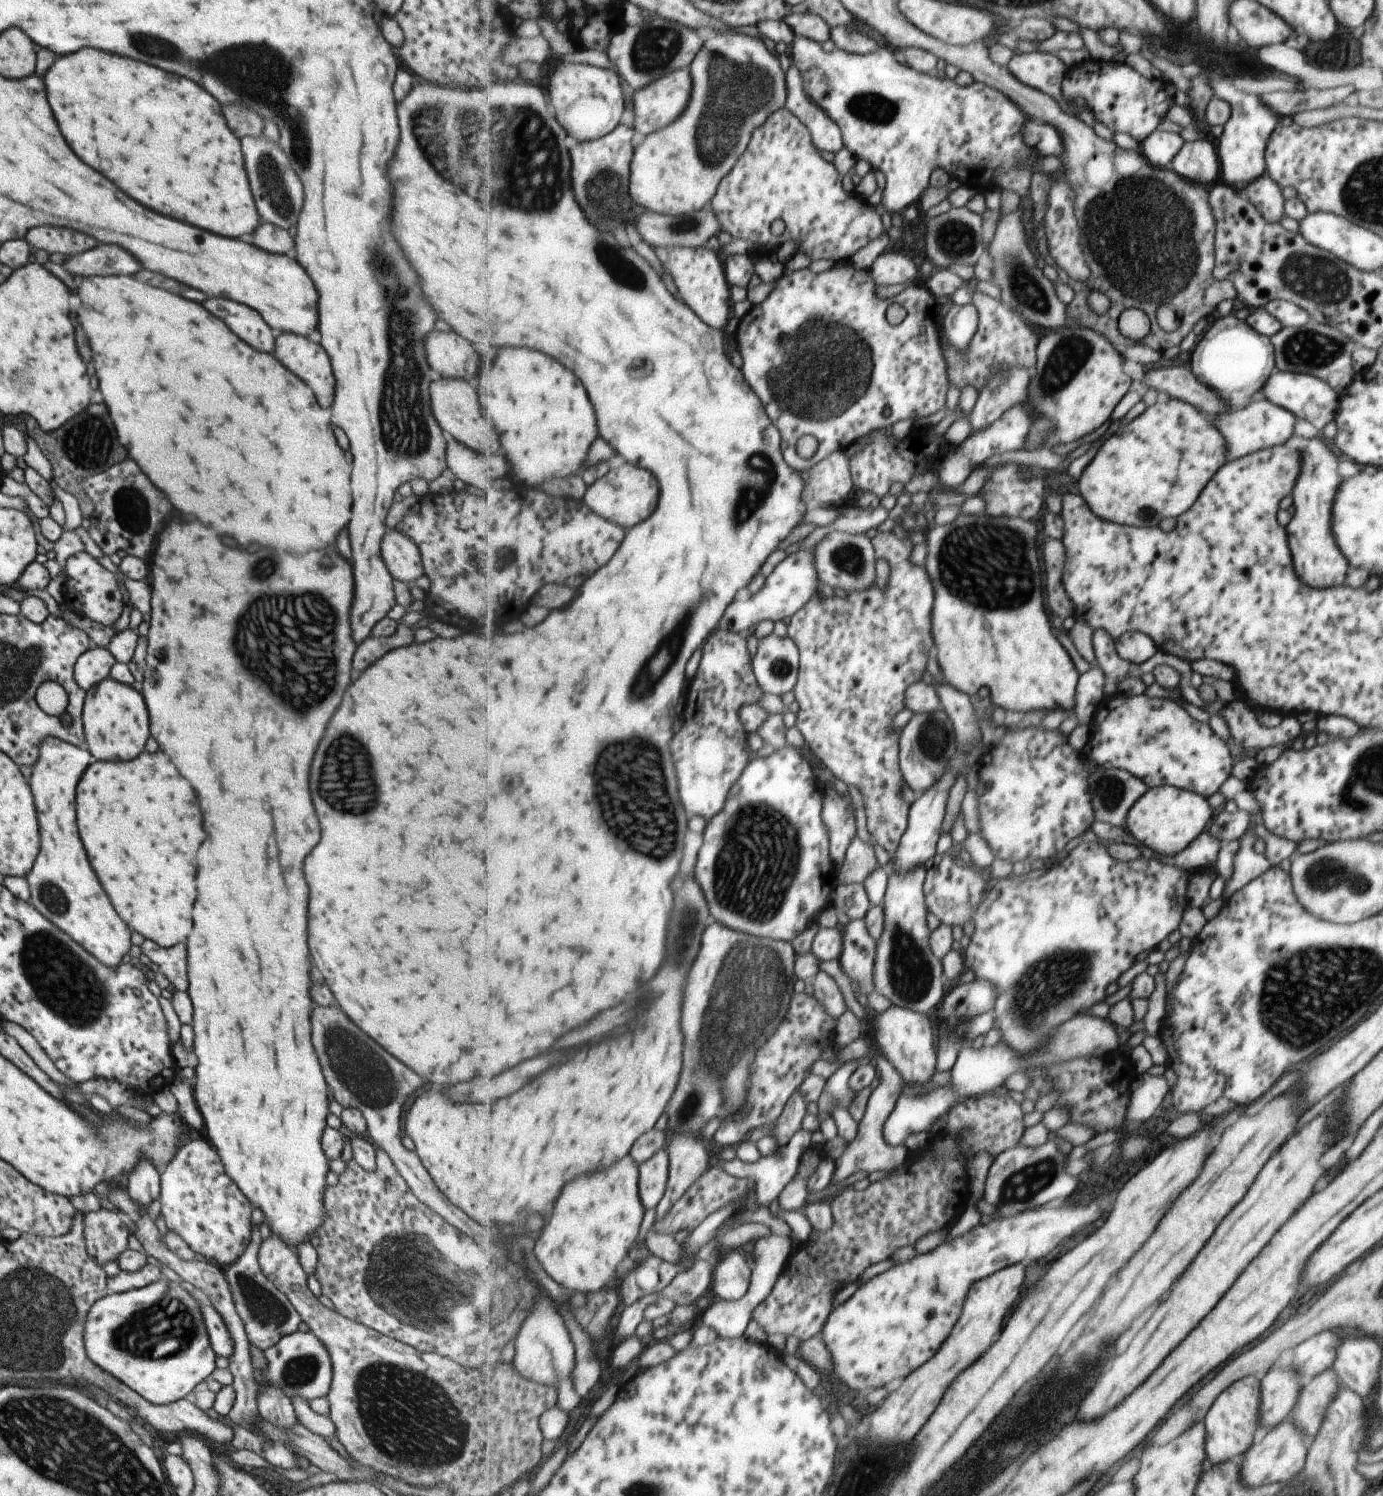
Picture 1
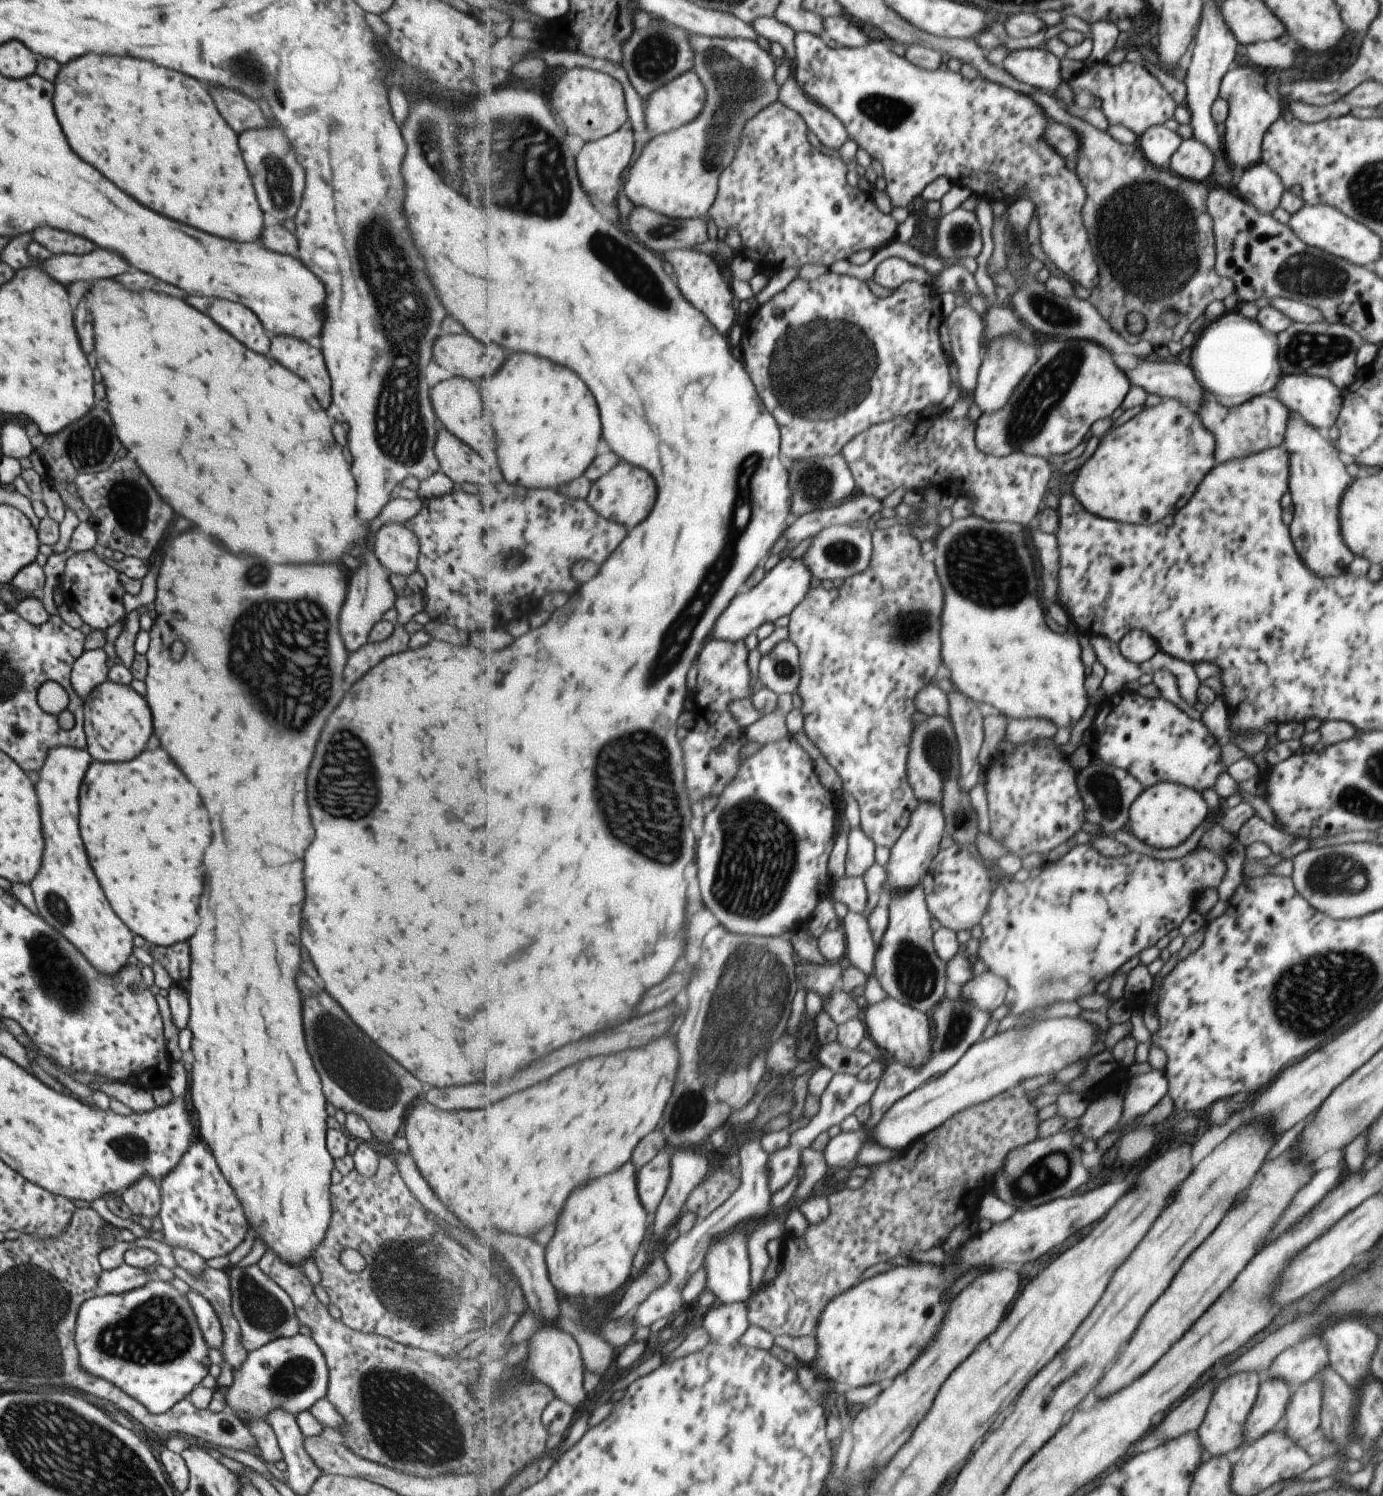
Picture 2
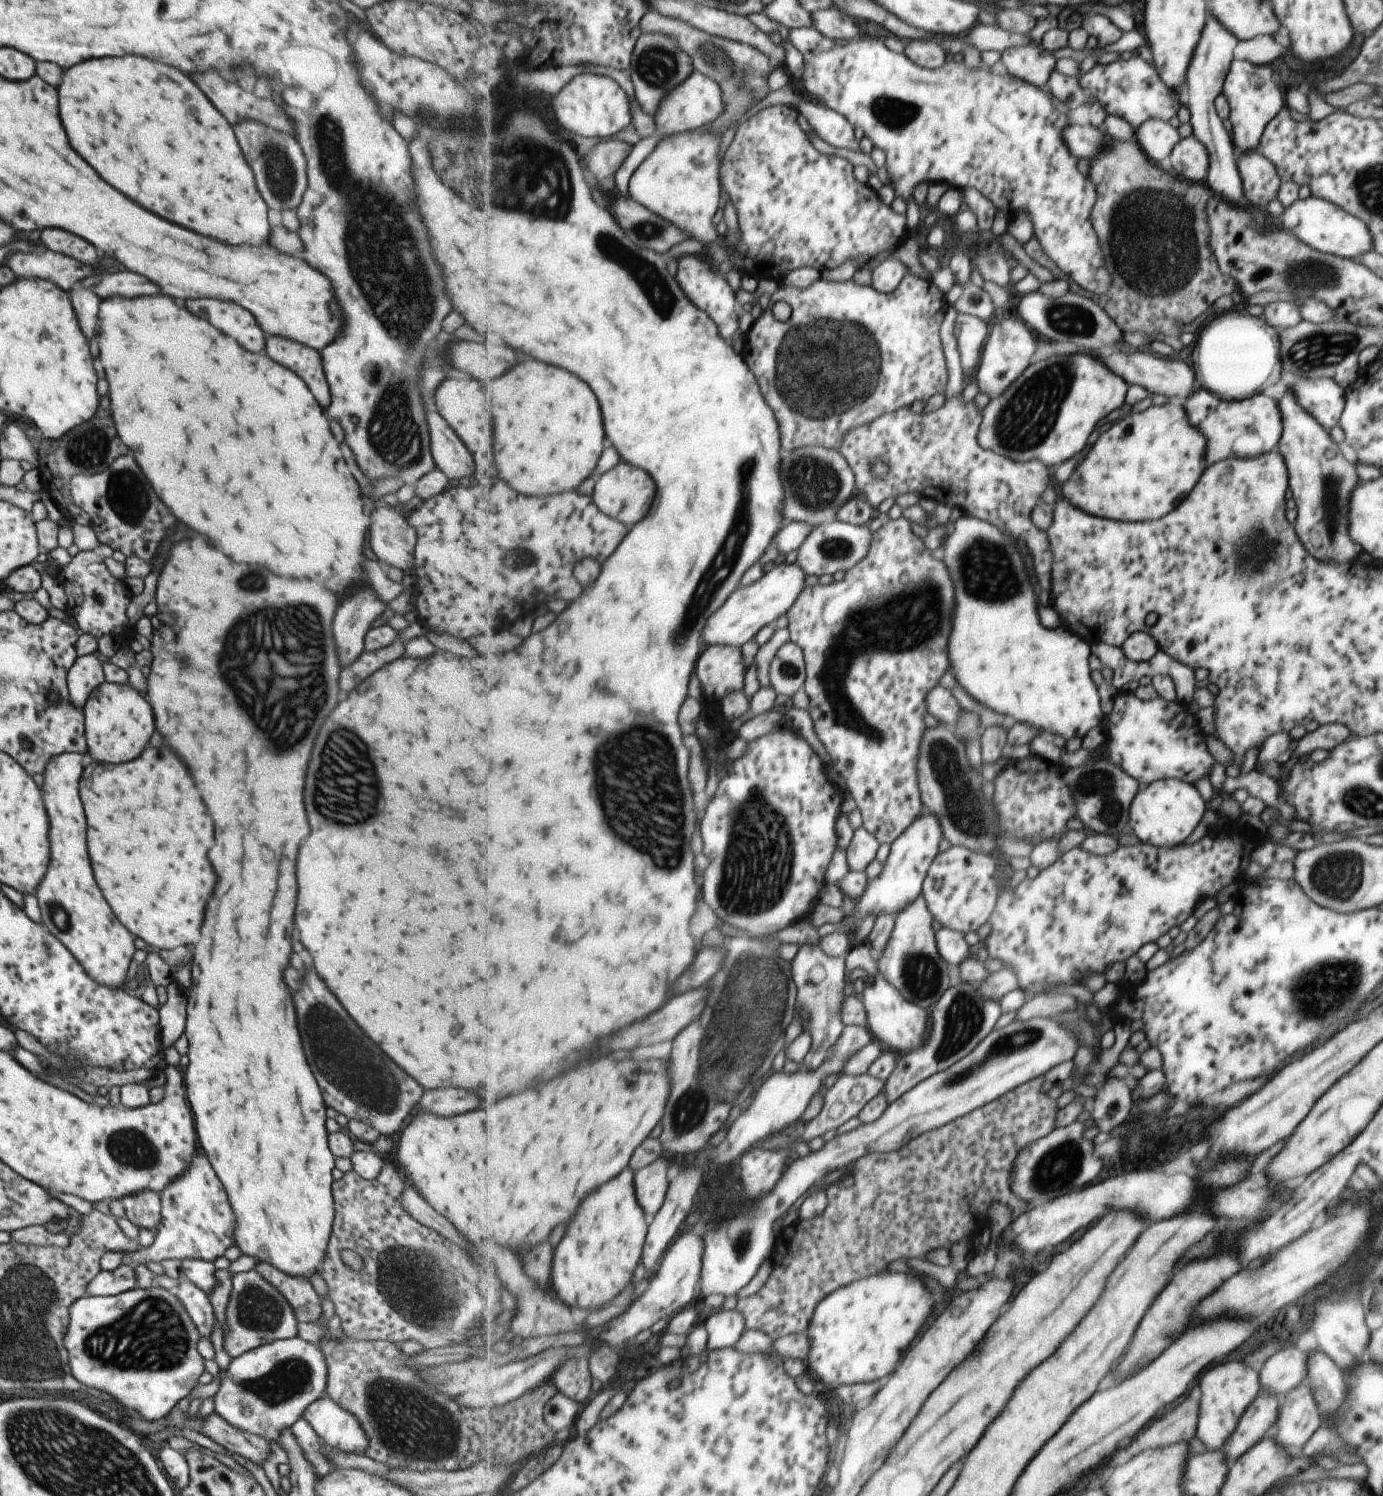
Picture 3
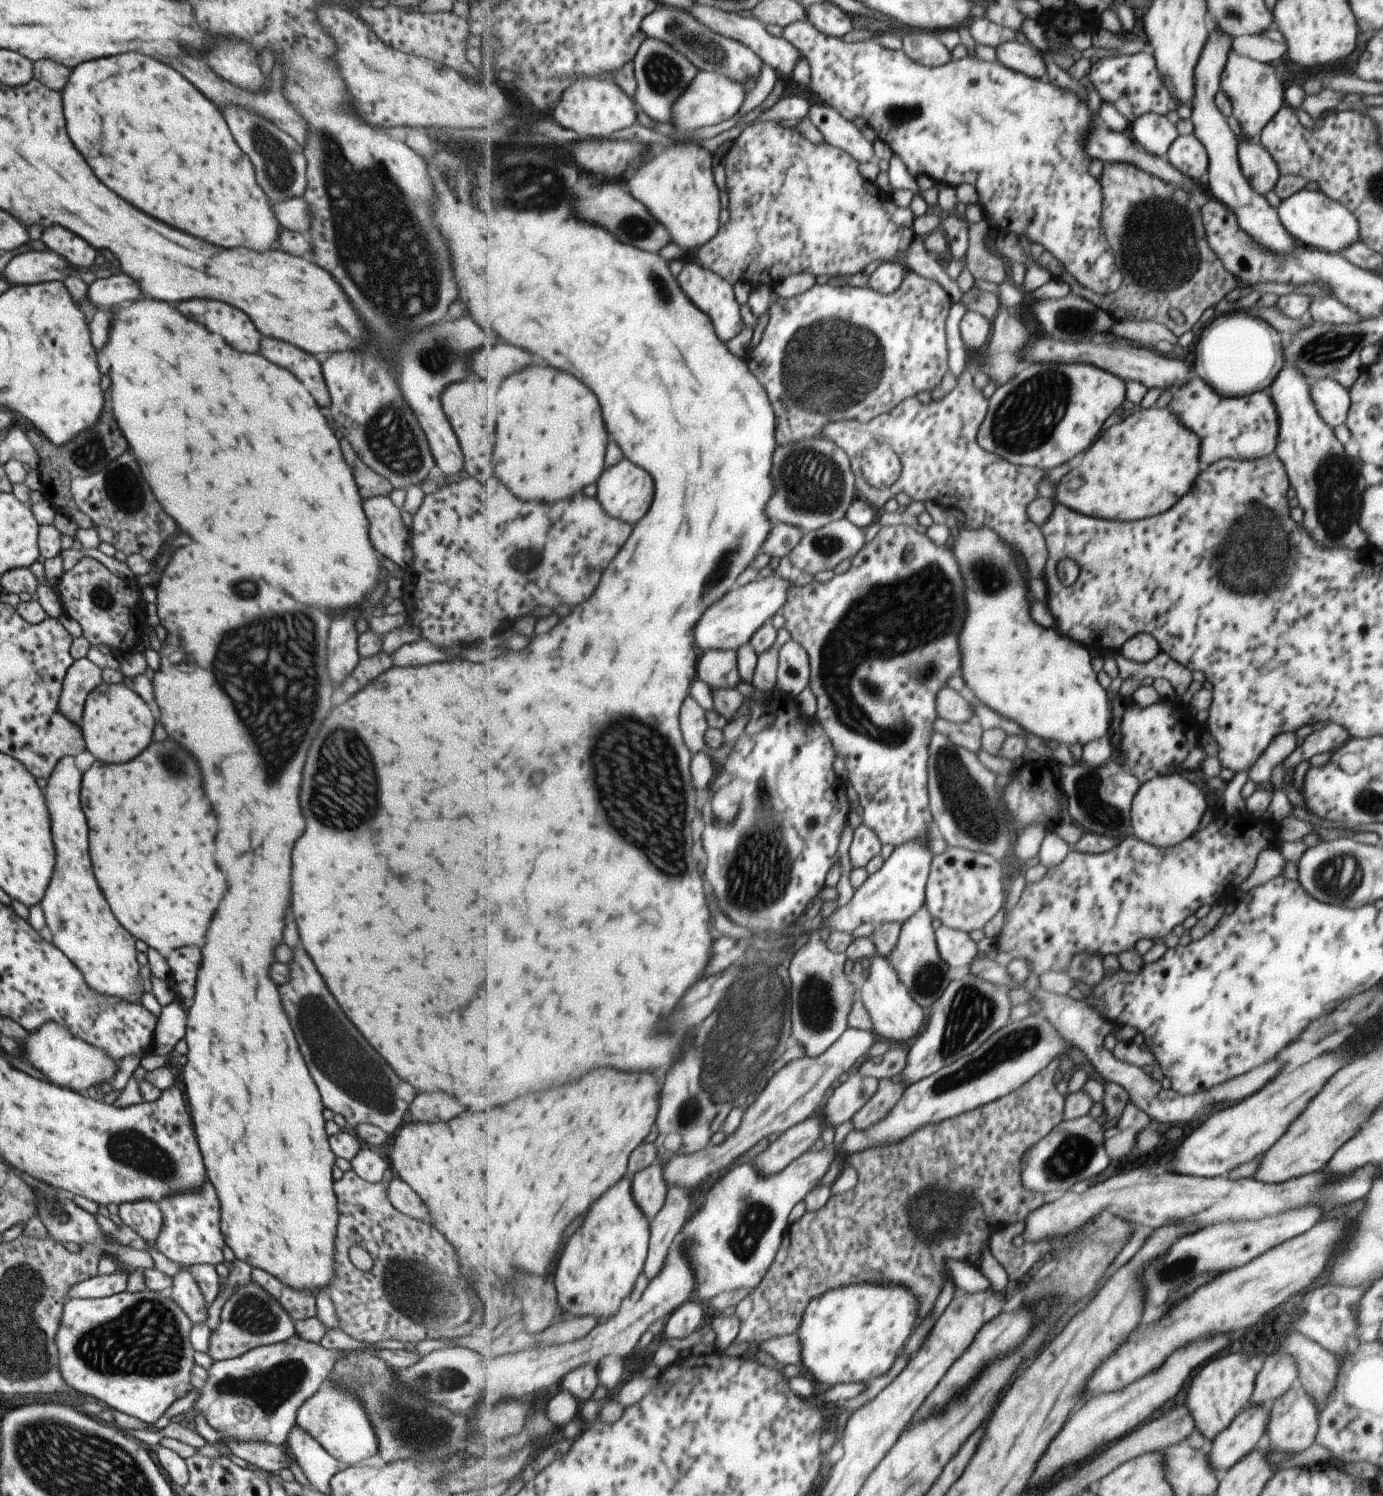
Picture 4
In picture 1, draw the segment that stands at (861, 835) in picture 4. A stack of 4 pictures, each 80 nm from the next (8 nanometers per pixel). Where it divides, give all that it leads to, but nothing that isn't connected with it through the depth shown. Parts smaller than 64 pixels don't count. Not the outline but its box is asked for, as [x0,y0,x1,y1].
[840,837,879,884]

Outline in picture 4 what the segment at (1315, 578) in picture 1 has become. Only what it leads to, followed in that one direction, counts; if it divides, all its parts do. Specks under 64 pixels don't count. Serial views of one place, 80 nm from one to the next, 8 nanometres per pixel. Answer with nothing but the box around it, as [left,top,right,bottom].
[1269,366,1367,550]

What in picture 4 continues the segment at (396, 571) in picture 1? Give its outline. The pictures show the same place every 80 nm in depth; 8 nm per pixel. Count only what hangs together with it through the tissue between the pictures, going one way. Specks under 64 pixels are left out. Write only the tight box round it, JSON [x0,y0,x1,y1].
[362,496,412,572]

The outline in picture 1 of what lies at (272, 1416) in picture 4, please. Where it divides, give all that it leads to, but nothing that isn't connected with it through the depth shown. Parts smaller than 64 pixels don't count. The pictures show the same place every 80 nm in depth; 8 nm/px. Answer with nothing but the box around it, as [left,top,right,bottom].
[254,1331,332,1402]

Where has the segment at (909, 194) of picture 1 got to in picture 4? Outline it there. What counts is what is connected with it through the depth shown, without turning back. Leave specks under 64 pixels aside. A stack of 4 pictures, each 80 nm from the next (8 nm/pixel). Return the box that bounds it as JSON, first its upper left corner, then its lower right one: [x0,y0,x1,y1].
[783,21,1124,294]

